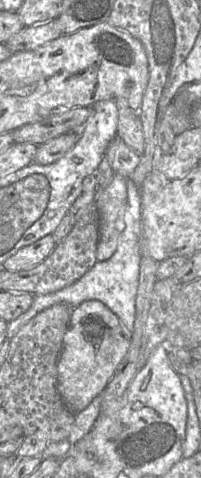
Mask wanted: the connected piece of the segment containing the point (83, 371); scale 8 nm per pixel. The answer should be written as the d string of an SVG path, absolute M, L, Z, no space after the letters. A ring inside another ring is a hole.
M98 300L84 301L72 308L69 327L64 335L63 348L57 364L57 390L71 412L79 412L96 397L101 396L117 367L129 351L131 333L123 328L118 317Z

